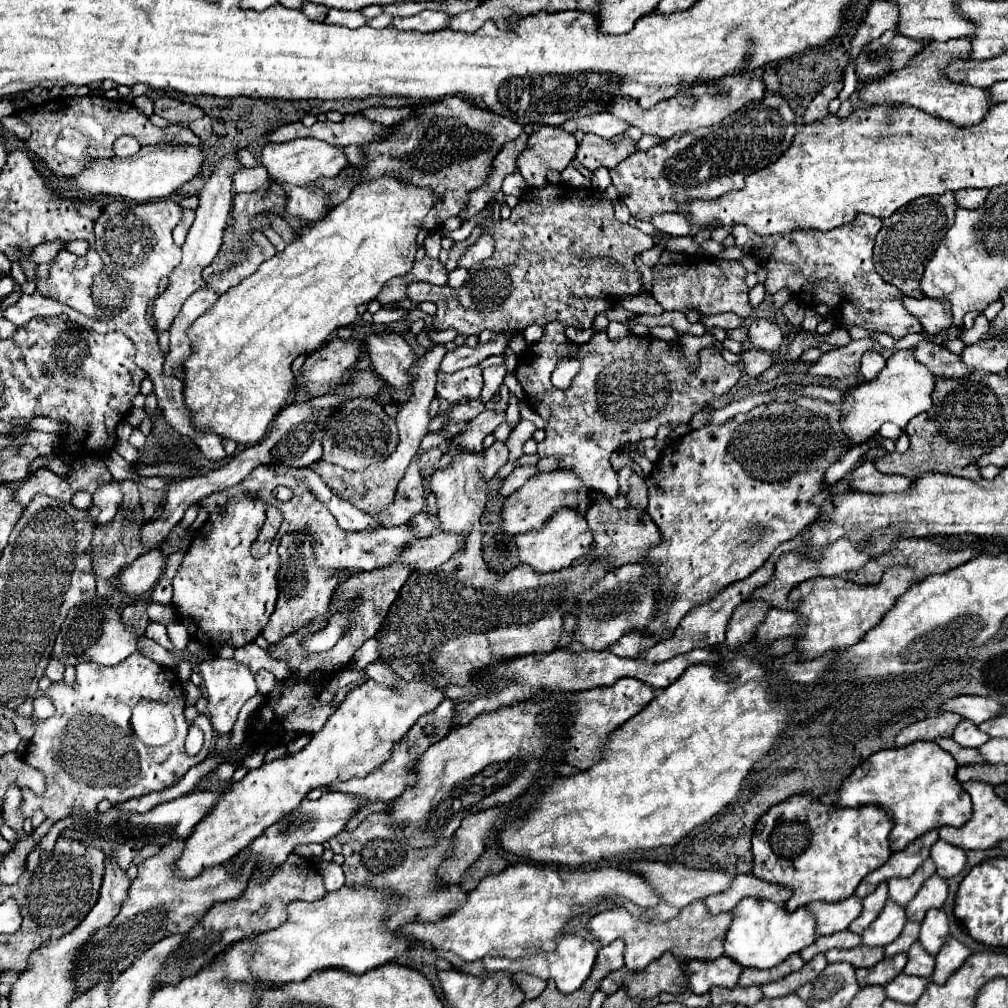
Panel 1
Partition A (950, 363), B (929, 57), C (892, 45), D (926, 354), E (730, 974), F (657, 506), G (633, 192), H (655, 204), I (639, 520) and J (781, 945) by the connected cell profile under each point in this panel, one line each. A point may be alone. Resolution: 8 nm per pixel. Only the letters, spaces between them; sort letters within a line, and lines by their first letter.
A D
B
C
E
F
G H
I
J

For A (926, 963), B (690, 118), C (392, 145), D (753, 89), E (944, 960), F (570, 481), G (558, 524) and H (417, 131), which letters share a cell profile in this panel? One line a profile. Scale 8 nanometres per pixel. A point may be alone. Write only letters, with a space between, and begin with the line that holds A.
A
B D
C H
E
F
G

